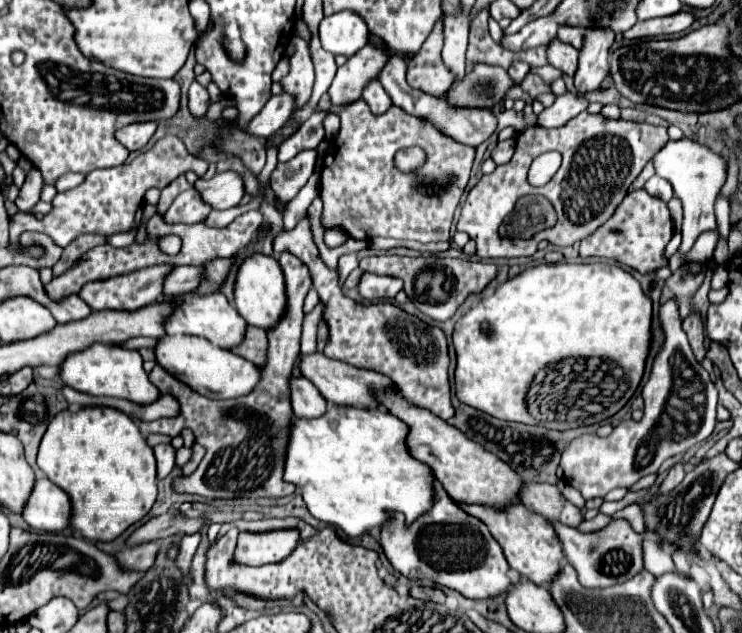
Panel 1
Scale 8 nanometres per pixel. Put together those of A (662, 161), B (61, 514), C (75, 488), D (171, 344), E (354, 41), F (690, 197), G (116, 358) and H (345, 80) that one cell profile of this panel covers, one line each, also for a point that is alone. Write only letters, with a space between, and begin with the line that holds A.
A F
B
C
D
E
G
H

